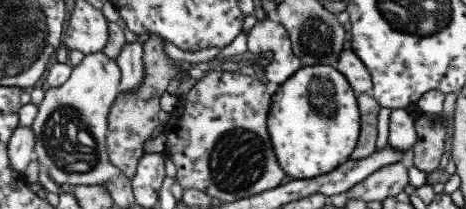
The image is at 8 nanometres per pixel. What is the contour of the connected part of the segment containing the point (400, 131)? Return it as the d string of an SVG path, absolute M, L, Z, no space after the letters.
M405 108L391 110L388 124L387 145L396 151L410 151L417 139L411 113Z

